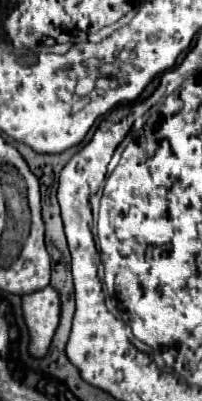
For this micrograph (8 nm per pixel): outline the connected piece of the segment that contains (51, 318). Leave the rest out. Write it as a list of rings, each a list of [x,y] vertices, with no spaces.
[[[51,284],[45,286],[43,290],[23,296],[23,318],[31,334],[29,352],[33,356],[41,358],[47,352],[59,324],[59,314],[61,314],[61,298]]]

